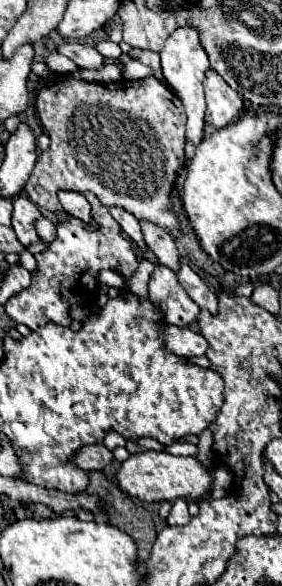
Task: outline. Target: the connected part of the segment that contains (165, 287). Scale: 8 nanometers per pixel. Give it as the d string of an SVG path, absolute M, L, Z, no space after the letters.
M156 267L150 277L150 301L164 313L168 325L186 327L196 321L200 307L180 287L176 275L168 267Z

